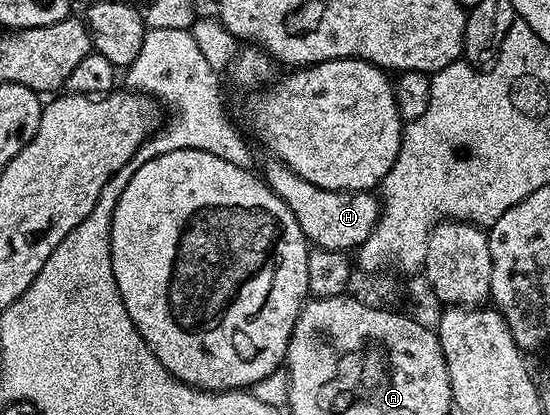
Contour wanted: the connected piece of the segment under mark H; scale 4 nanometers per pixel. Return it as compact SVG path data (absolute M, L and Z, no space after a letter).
M274 159L261 170L261 176L274 193L286 203L301 231L312 246L332 251L355 251L369 239L379 222L381 201L374 192L343 193L329 191L301 179L289 166Z

